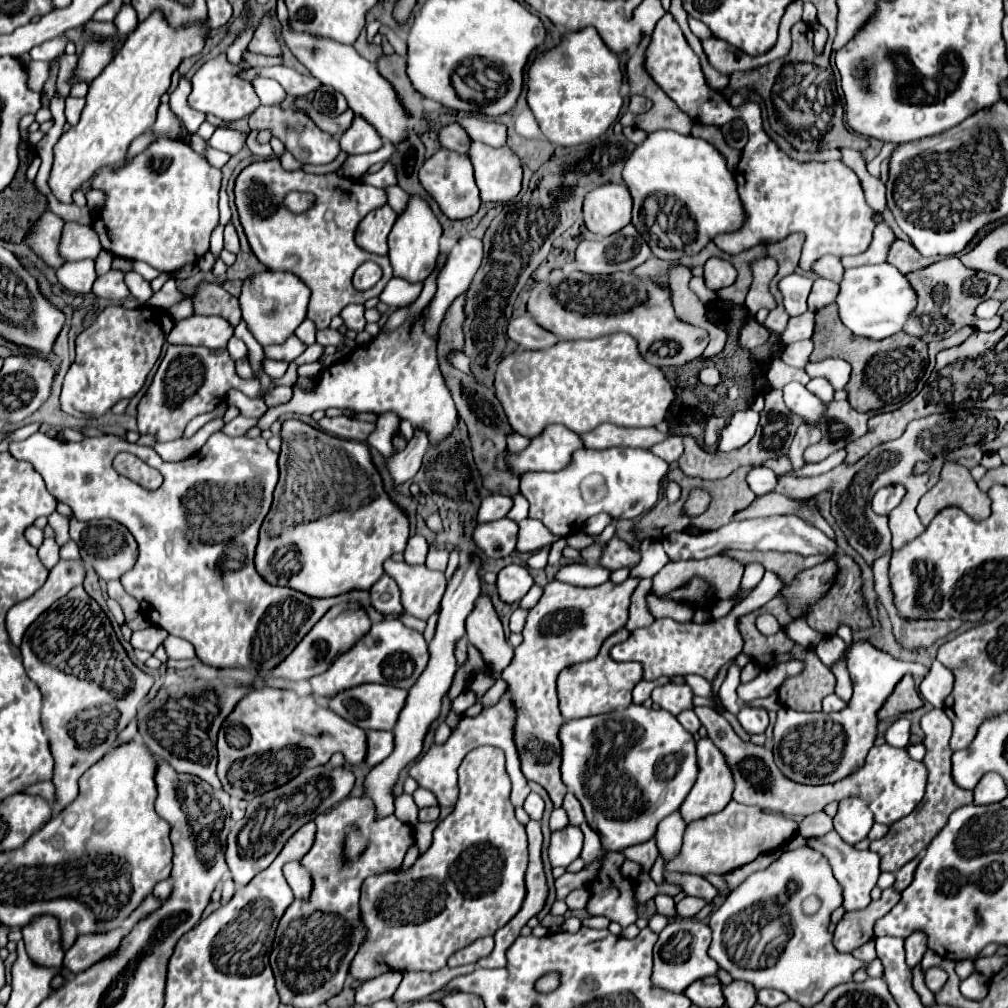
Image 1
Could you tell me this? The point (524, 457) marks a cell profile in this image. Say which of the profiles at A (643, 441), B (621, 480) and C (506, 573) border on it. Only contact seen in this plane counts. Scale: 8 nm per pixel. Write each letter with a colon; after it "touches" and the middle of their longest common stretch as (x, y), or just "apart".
A: touches (580, 440)
B: touches (552, 471)
C: apart

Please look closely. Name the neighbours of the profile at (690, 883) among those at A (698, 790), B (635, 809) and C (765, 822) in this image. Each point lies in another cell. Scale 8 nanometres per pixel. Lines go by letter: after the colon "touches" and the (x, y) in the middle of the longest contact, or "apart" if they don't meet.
A: apart
B: apart
C: touches (684, 872)

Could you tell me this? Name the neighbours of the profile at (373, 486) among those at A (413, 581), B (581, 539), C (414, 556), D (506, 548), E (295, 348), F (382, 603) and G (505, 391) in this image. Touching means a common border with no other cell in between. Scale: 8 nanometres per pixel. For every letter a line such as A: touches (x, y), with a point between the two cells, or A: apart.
A: touches (383, 564)
B: apart
C: touches (406, 543)
D: apart
E: apart
F: touches (375, 582)
G: apart

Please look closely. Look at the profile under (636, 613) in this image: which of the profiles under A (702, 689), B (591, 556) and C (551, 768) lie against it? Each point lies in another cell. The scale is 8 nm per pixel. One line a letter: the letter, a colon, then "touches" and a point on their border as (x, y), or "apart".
A: apart
B: apart
C: touches (629, 603)

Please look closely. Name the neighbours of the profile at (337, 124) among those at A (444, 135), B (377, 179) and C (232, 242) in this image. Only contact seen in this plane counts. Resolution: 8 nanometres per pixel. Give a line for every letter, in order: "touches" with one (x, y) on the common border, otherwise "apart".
A: apart
B: apart
C: apart

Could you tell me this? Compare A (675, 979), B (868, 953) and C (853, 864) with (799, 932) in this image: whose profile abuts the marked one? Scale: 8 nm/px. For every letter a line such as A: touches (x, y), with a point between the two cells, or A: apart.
A: touches (710, 945)
B: touches (858, 959)
C: touches (831, 871)

